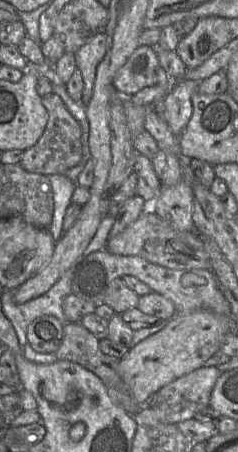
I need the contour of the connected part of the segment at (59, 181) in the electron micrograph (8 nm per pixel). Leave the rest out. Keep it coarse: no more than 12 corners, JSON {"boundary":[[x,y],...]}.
{"boundary":[[51,175],[54,214],[49,230],[54,241],[63,235],[64,216],[78,184]]}

